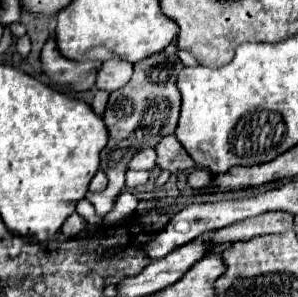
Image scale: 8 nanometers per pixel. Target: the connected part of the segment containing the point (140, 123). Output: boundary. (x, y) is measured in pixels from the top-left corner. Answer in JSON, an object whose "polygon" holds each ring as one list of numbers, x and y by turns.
{"polygon":[[165,52,153,54,135,64,135,72,123,88,111,92,107,110,103,114,105,126,109,130,109,142,101,152,101,168,109,178,109,186,103,192,87,194,87,200,95,206,99,218,103,218,113,208,115,198,121,194,125,186,125,172,135,152,143,148,153,148,163,136,175,132,181,106,181,96,175,86,175,80,181,66,183,64,175,54,173,56,167,56]]}

